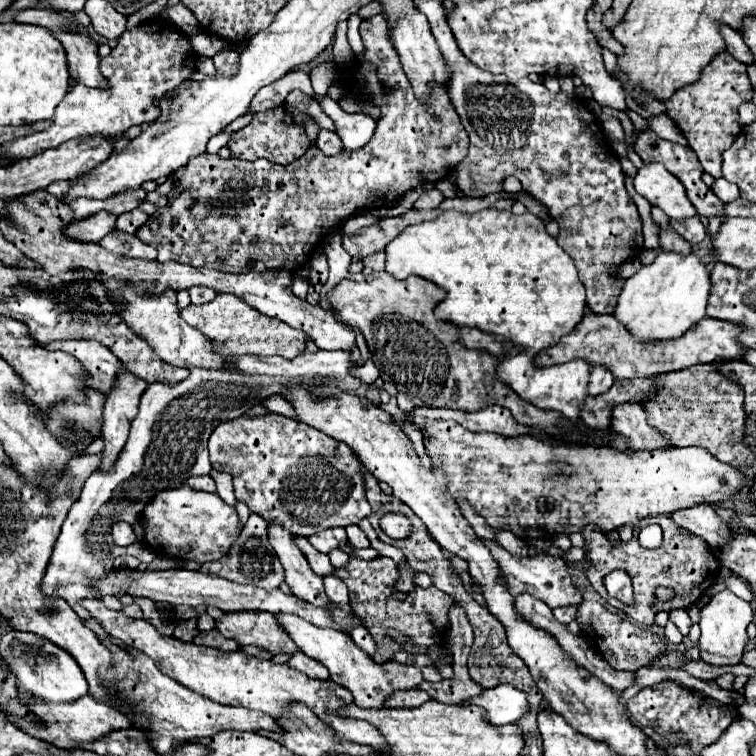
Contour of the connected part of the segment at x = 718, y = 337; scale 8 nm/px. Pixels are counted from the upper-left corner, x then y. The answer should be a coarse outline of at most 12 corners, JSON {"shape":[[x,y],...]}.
{"shape":[[584,314],[534,366],[586,360],[616,380],[736,360],[742,328],[704,318],[682,338],[634,342]]}

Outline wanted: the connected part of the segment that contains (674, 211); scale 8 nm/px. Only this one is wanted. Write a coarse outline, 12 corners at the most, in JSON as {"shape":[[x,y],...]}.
{"shape":[[646,164],[634,188],[670,218],[696,216],[682,182]]}

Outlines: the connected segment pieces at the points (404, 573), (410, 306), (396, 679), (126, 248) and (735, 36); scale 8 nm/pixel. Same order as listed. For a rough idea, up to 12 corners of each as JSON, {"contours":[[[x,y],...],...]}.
{"contours":[[[406,564],[400,570],[398,590],[414,588],[414,570]],[[388,272],[330,294],[414,404],[508,408],[548,436],[588,426],[522,400],[498,358],[438,320],[446,290]],[[276,614],[300,652],[362,708],[422,682],[396,660],[374,664],[350,634]],[[120,230],[106,234],[102,248],[130,256],[156,260],[156,250],[136,236]],[[724,26],[728,52],[742,64],[754,64],[750,48],[736,30]]]}

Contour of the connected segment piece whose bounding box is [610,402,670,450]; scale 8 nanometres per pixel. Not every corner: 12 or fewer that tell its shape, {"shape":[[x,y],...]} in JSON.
{"shape":[[640,404],[614,406],[610,432],[630,450],[670,448]]}

